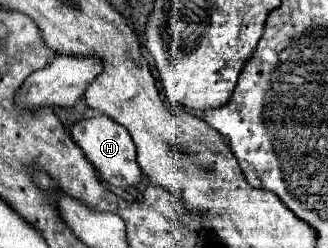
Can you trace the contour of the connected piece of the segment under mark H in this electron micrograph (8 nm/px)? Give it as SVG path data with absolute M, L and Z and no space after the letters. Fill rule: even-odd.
M92 116L92 118L82 118L72 124L70 128L72 140L82 148L84 156L94 164L94 168L100 172L100 178L106 180L112 186L134 186L142 180L142 170L136 162L136 144L130 136L130 132L114 122L108 116Z

